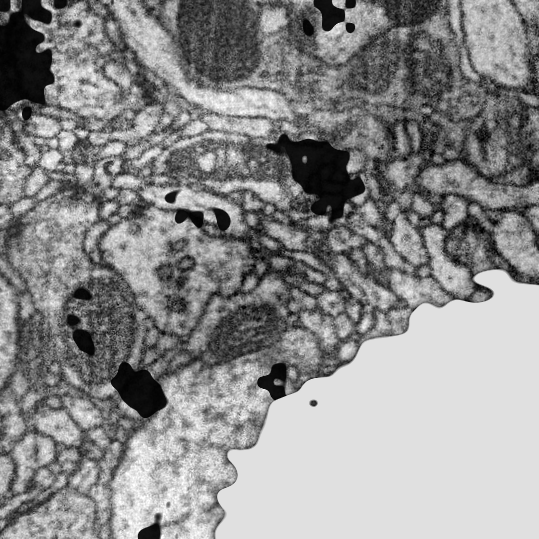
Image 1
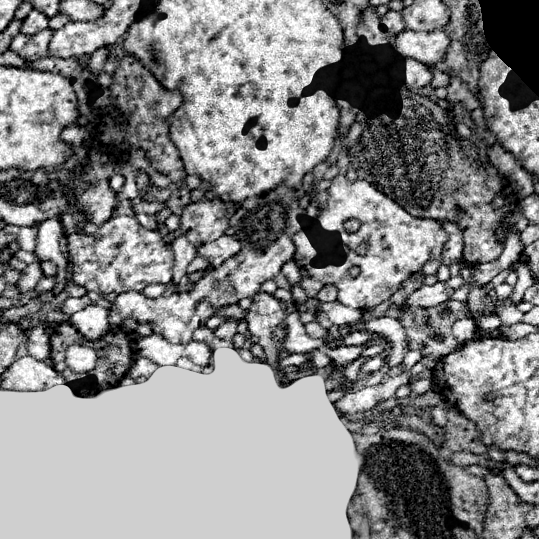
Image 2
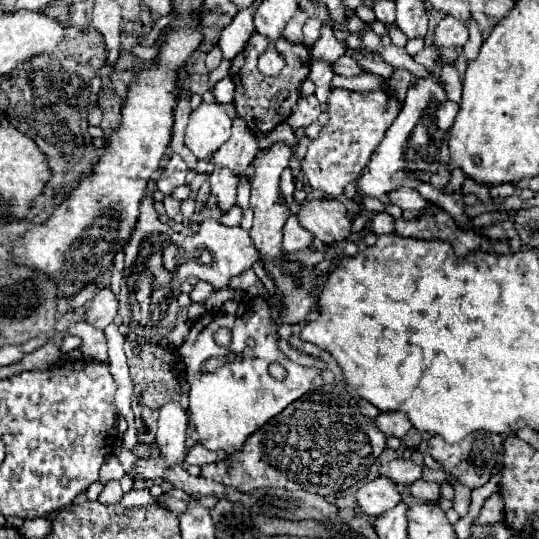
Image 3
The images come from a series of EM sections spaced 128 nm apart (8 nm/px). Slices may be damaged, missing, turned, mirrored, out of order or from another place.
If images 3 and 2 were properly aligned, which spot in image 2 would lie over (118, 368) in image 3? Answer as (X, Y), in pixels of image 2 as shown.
(425, 362)

